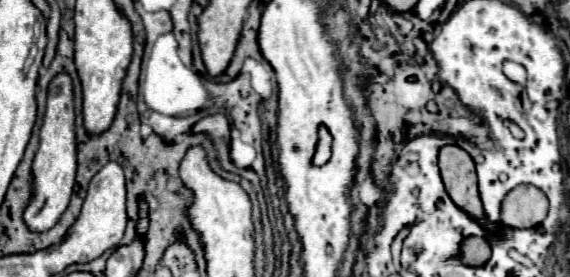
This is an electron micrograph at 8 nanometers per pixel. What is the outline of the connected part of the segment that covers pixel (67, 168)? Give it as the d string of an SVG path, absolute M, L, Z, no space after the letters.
M62 72L54 76L48 84L48 106L44 114L44 124L40 128L40 146L32 162L32 198L24 210L24 222L32 232L50 230L58 218L64 214L76 176L76 138L74 138L74 96L72 78Z

